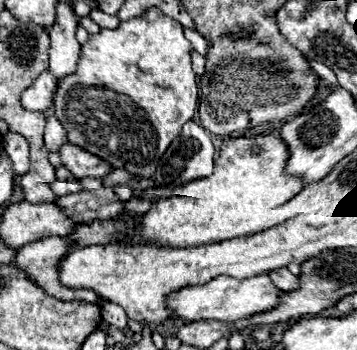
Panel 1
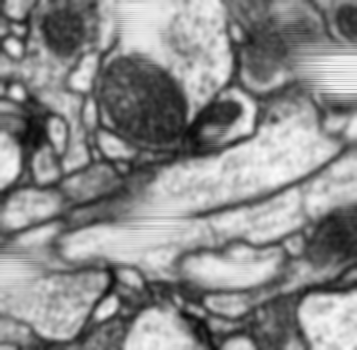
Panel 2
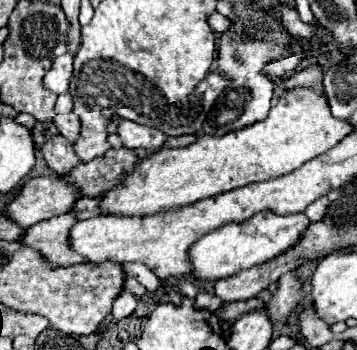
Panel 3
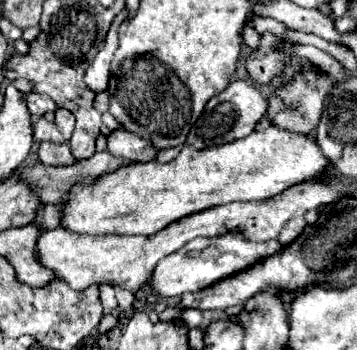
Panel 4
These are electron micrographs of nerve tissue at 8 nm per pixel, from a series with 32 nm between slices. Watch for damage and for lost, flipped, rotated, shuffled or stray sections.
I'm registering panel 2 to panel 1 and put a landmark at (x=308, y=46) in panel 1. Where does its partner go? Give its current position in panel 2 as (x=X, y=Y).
(x=334, y=16)

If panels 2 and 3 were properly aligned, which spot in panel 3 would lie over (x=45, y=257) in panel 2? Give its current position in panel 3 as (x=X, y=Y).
(x=64, y=248)

